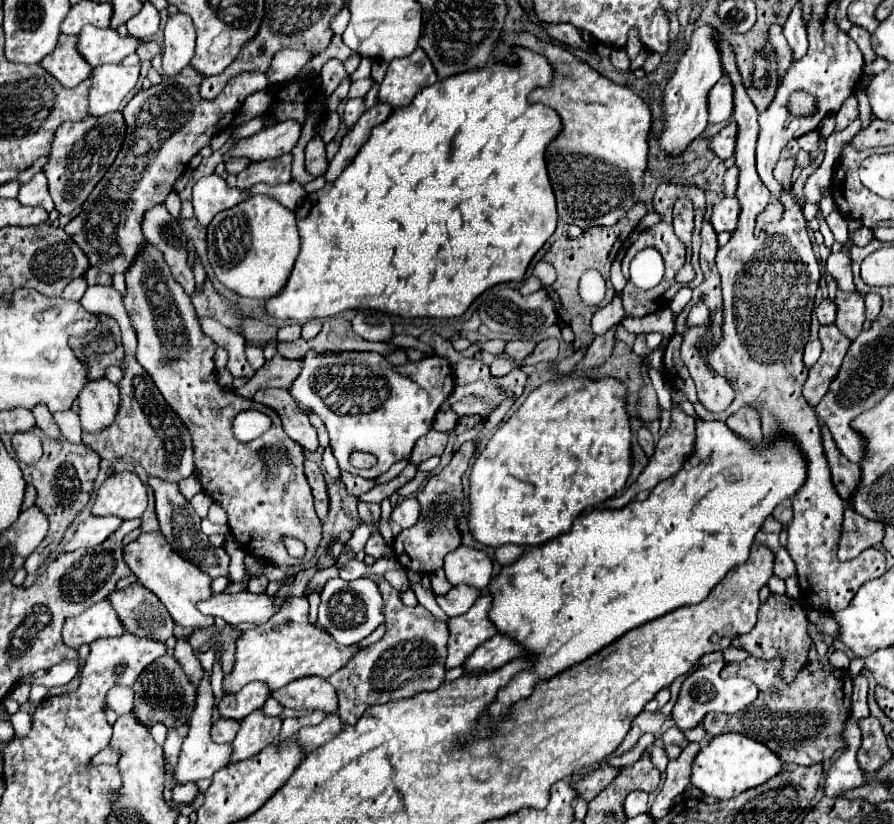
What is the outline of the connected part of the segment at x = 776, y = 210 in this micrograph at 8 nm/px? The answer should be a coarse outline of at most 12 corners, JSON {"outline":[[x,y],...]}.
{"outline":[[775,202],[767,204],[757,224],[759,232],[765,224],[779,222],[783,208]]}

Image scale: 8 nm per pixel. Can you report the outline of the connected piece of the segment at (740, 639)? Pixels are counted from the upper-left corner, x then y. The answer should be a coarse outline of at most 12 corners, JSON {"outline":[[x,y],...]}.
{"outline":[[771,594],[755,628],[731,646],[807,664],[809,618],[787,594]]}

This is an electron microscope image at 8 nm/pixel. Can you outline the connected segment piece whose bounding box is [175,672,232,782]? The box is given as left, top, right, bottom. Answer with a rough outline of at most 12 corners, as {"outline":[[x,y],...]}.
{"outline":[[201,680],[175,776],[211,778],[229,766],[232,745],[209,738],[214,696]]}

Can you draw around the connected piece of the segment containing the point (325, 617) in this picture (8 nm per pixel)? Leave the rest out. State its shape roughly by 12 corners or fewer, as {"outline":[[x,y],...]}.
{"outline":[[371,578],[325,584],[319,624],[343,646],[383,622]]}

